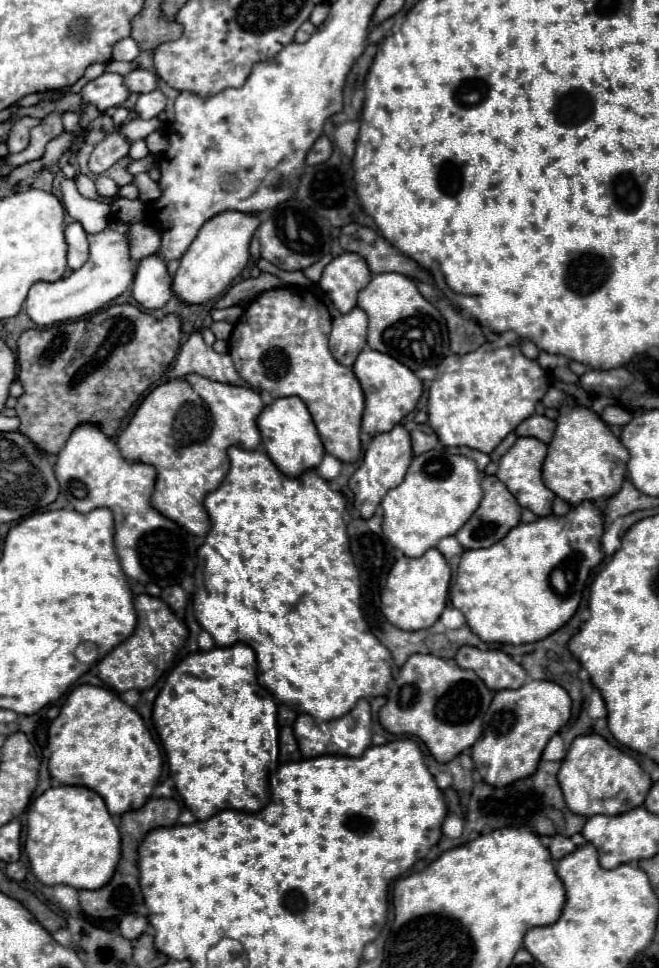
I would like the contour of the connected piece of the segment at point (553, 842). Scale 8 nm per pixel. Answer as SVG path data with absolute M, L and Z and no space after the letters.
M556 835L556 837L552 837L552 839L548 841L548 849L550 849L552 857L558 861L558 859L566 857L568 853L572 853L572 851L576 849L576 845L574 845L574 841L572 841L570 837L564 837L564 835Z

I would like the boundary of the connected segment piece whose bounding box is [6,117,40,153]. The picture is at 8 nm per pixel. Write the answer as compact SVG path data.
M20 117L20 119L16 119L16 123L12 125L10 135L6 139L10 153L18 153L18 151L26 149L28 139L30 139L30 129L34 125L38 125L38 123L40 123L40 119L34 119L34 117Z

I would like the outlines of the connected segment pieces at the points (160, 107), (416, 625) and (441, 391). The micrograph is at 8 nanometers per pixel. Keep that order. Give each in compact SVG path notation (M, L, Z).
M156 89L156 91L150 91L150 93L142 93L136 101L134 111L142 119L152 119L152 117L158 117L158 113L164 111L164 107L166 107L166 97L160 89Z
M428 549L422 557L416 559L400 557L392 565L386 587L382 591L382 613L398 629L428 629L434 625L434 621L442 615L442 609L446 607L449 585L450 567L438 549Z
M484 343L472 353L466 355L448 355L440 365L436 379L430 385L428 395L428 423L436 431L438 439L446 447L470 447L482 453L492 453L494 447L516 429L524 419L534 413L536 403L544 397L550 387L550 375L546 369L522 355L518 345L512 347L492 347Z

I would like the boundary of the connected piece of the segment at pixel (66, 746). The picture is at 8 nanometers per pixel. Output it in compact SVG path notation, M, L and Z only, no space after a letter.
M76 687L48 729L48 771L60 785L84 785L104 797L112 815L140 809L162 773L162 753L142 717L104 687Z

